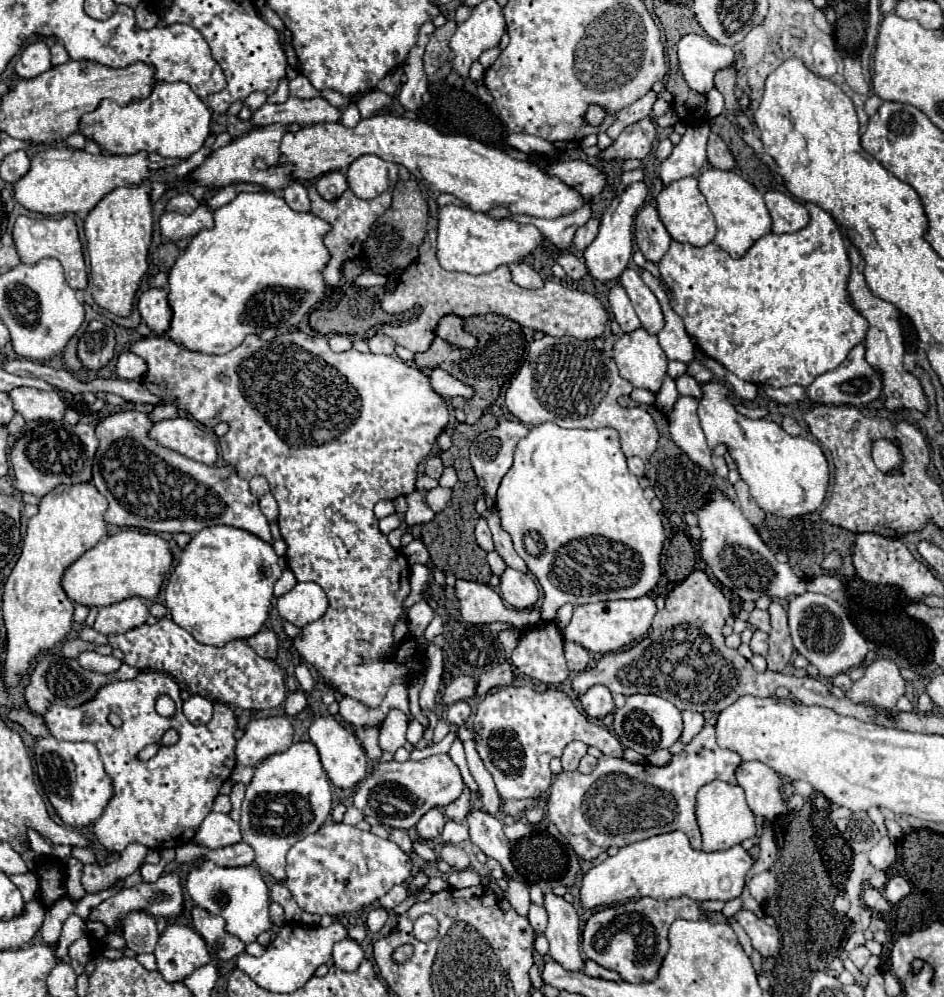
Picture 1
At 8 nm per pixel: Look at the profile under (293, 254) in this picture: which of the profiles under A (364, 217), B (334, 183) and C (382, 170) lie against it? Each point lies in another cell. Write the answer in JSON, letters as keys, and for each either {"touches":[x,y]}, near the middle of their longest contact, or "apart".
{"A":{"touches":[325,244]},"B":"apart","C":"apart"}

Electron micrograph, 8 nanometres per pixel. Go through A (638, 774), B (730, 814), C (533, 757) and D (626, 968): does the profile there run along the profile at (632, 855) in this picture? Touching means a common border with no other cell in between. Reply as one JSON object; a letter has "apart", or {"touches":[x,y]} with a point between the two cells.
{"A":{"touches":[665,833]},"B":{"touches":[720,850]},"C":"apart","D":{"touches":[654,899]}}

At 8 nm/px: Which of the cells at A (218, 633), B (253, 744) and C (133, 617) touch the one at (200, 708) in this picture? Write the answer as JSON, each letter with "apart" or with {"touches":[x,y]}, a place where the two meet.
{"A":"apart","B":"apart","C":"apart"}

